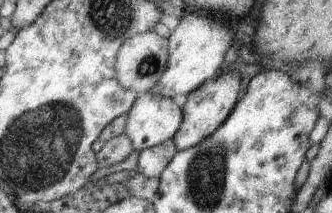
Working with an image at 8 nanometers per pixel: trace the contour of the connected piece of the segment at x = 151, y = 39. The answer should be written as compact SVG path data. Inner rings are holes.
M144 32L125 40L115 58L115 73L120 86L140 95L149 91L163 75L169 56L167 40Z

